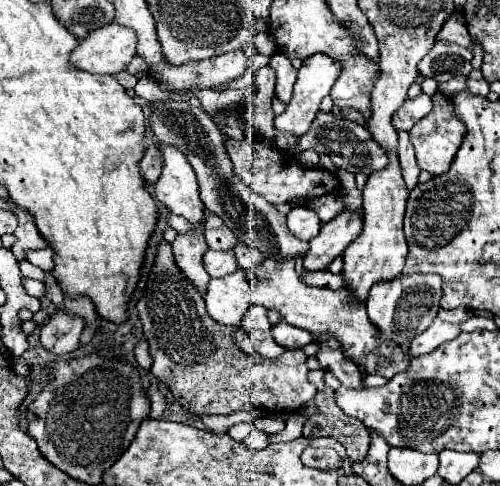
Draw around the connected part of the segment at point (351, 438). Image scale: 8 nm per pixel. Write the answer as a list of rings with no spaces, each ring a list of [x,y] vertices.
[[[322,386],[316,394],[316,404],[320,408],[318,414],[310,416],[304,424],[302,436],[312,440],[320,436],[334,436],[344,444],[352,462],[364,460],[370,446],[370,432],[357,418],[344,414],[334,402],[334,390]]]

